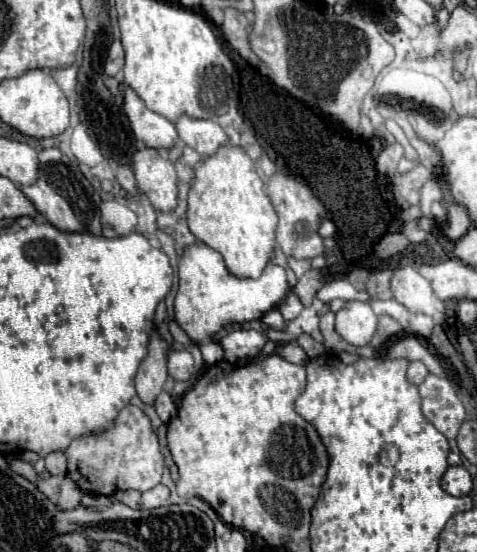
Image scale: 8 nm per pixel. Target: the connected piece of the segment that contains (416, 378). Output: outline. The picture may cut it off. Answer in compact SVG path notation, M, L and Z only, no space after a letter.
M411 362L411 364L409 364L409 370L407 370L407 378L409 378L409 382L413 382L413 384L421 384L421 382L427 378L427 374L429 374L429 370L425 368L423 362Z

